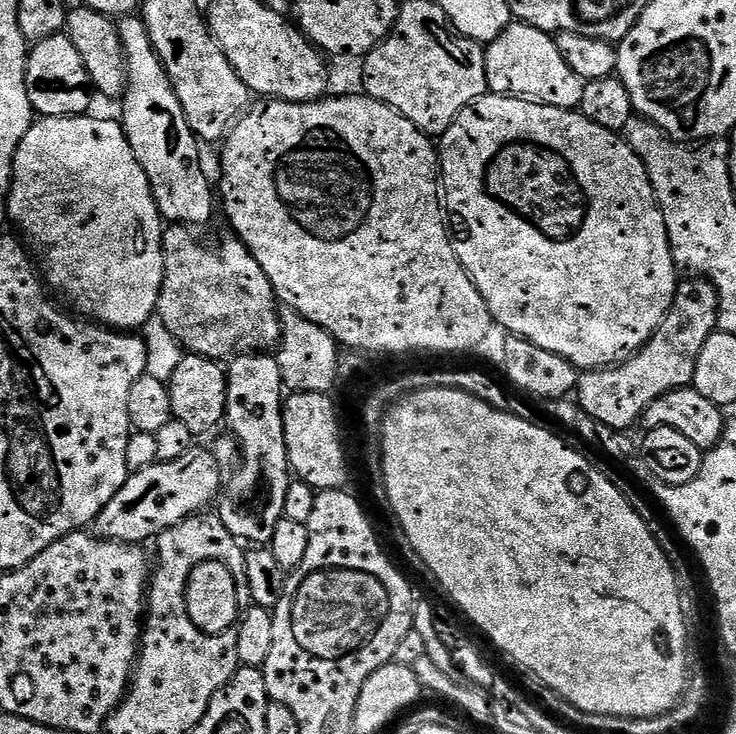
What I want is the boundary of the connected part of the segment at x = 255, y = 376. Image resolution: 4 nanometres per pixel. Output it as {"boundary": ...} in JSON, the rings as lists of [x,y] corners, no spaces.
{"boundary":[[[272,354],[233,355],[227,365],[226,375],[228,377],[226,428],[240,439],[240,444],[244,447],[244,457],[229,476],[227,473],[223,481],[222,491],[218,497],[218,505],[220,504],[218,515],[226,530],[230,530],[230,534],[237,540],[241,542],[249,540],[249,545],[252,546],[268,546],[274,538],[274,526],[278,526],[278,522],[285,517],[286,494],[294,481],[294,473],[286,454],[282,415],[282,401],[285,399],[286,389],[282,382],[282,374],[278,370],[278,362]]]}

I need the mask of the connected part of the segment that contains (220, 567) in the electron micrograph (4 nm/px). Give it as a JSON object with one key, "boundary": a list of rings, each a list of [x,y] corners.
{"boundary":[[[218,548],[212,558],[200,558],[198,562],[192,562],[190,574],[183,583],[182,594],[190,622],[194,622],[194,627],[206,638],[233,636],[237,639],[248,609],[253,607],[246,574],[240,574],[246,570],[246,566],[240,566],[245,556],[228,558],[228,554],[228,550]]]}

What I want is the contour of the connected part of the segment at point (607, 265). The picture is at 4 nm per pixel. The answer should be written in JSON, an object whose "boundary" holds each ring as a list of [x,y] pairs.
{"boundary":[[[485,94],[481,96],[479,100],[475,100],[468,108],[463,108],[458,114],[456,121],[445,130],[443,136],[439,137],[438,172],[442,177],[442,204],[446,209],[447,215],[450,217],[450,232],[454,250],[458,254],[462,266],[468,271],[468,275],[472,277],[473,282],[478,286],[478,290],[490,310],[493,321],[495,321],[499,327],[501,324],[506,330],[505,333],[513,336],[521,336],[523,340],[534,342],[534,346],[542,346],[542,350],[550,350],[562,358],[566,358],[578,370],[606,368],[619,365],[621,362],[627,360],[629,356],[639,352],[646,341],[655,334],[656,327],[663,322],[665,314],[672,309],[672,303],[676,297],[676,285],[678,283],[678,277],[676,277],[678,265],[676,259],[672,257],[672,247],[670,246],[668,235],[666,234],[666,222],[664,221],[664,215],[660,209],[660,203],[656,200],[656,195],[652,189],[652,183],[648,177],[646,166],[640,161],[638,154],[634,154],[632,147],[624,141],[623,135],[598,126],[598,122],[592,122],[590,118],[583,116],[579,110],[555,108],[549,104],[538,104],[534,100],[525,100],[514,96]]]}

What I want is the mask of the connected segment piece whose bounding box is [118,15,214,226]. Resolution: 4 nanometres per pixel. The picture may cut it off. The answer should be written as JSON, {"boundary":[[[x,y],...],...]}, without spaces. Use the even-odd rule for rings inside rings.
{"boundary":[[[120,16],[118,27],[128,62],[122,127],[134,150],[134,158],[138,158],[142,170],[146,170],[161,217],[176,226],[191,225],[191,220],[208,220],[212,216],[214,184],[208,181],[200,161],[201,141],[190,130],[190,122],[186,122],[182,102],[178,102],[178,94],[174,94],[174,86],[150,42],[143,19]]]}

